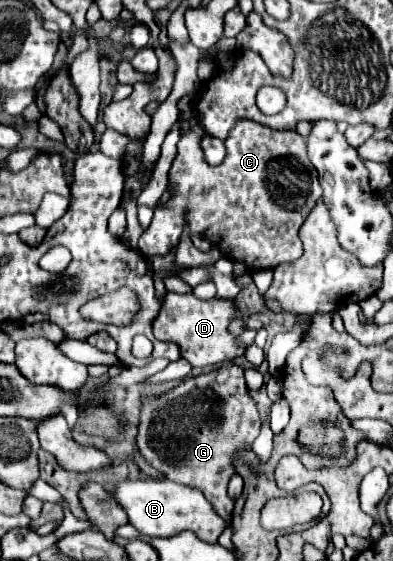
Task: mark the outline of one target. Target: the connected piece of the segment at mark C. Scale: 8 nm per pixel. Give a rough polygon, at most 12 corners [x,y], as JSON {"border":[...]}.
{"border":[[190,117],[140,251],[178,245],[184,211],[250,271],[296,261],[322,195],[306,139],[242,121],[222,165]]}

